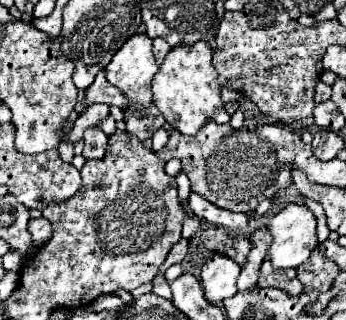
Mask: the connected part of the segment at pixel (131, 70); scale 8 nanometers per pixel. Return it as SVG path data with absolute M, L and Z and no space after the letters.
M133 35L131 39L127 39L123 43L123 47L113 55L111 63L105 67L107 81L111 85L119 87L127 95L127 99L129 99L127 109L123 109L126 129L131 135L139 137L141 141L151 139L153 133L165 125L165 119L163 119L161 111L155 109L157 107L153 99L151 99L151 79L157 73L157 69L159 67L157 67L155 59L153 59L151 39L147 35Z

